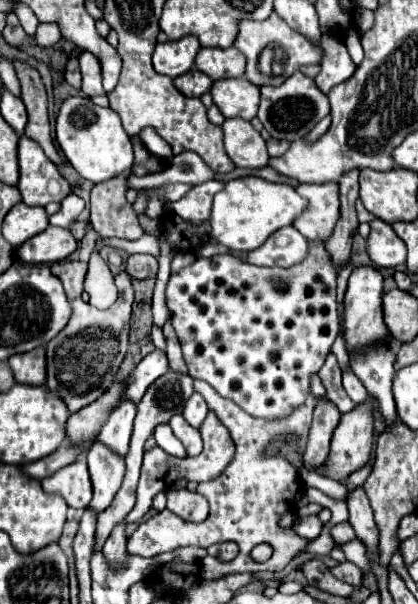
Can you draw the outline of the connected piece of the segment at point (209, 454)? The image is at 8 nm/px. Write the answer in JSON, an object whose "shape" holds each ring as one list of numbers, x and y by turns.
{"shape":[[209,412,207,418,201,424,201,438,203,438,203,452,195,458,177,458,177,456,169,456,165,450,161,450,159,446,153,446,151,450,145,450,143,456,143,468,141,468,141,478,139,478,139,486,137,486,137,502,133,506,133,510,127,514,127,522,141,522,141,518,149,512,151,508,151,500,155,494,159,494,161,490,169,490,177,480,191,480,191,482,207,482,217,478,233,460,235,456,235,442,229,434,229,430,223,426,223,422]]}

